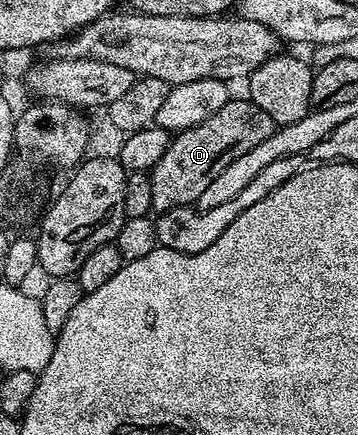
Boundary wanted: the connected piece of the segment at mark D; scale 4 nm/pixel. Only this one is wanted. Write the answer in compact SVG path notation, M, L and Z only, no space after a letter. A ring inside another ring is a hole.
M231 98L223 110L211 114L207 122L199 122L199 126L191 126L187 130L176 133L167 146L167 154L159 158L159 162L151 173L151 202L153 212L160 214L172 208L188 208L196 205L199 194L207 190L209 183L225 169L235 158L247 154L259 142L271 138L275 125L271 114L266 114L255 106L248 98Z

